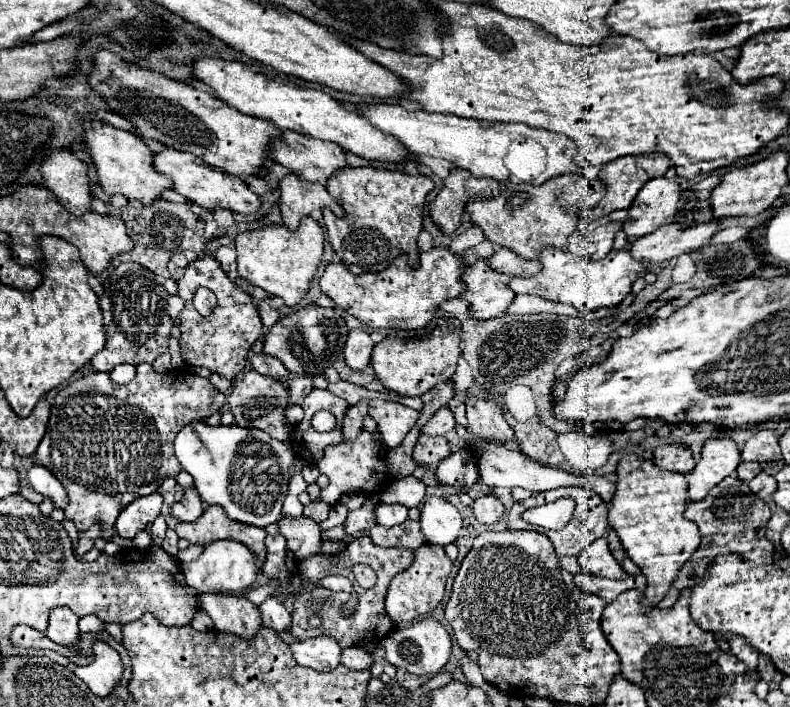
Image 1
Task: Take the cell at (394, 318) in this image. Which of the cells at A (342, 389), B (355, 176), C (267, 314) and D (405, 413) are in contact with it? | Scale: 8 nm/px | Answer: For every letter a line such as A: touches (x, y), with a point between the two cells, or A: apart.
A: apart
B: touches (385, 267)
C: apart
D: apart

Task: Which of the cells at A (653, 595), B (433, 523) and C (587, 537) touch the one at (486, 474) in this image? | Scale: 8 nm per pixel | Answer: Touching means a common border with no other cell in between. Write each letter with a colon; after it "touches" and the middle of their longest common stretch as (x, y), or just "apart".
A: touches (613, 493)
B: apart
C: touches (574, 486)

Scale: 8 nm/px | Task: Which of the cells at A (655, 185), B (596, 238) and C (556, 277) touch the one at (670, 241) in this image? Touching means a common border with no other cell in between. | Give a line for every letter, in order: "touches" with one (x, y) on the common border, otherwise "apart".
A: touches (653, 231)
B: apart
C: touches (635, 257)

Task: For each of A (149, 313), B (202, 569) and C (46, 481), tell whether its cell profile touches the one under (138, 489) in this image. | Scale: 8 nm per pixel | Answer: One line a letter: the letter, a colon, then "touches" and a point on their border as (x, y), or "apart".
A: touches (101, 371)
B: apart
C: touches (57, 480)

